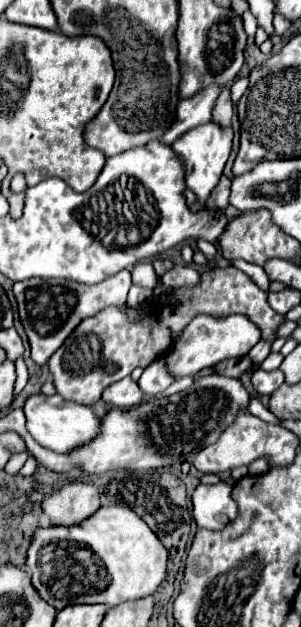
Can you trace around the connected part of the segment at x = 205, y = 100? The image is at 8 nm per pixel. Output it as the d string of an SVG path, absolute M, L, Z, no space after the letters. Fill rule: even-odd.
M212 84L208 86L204 92L196 94L190 100L180 100L176 106L176 120L174 124L166 130L166 134L162 134L160 142L172 144L174 138L180 138L186 130L192 130L194 126L200 126L202 122L210 120L210 112L214 106L214 100L220 94L220 86Z

